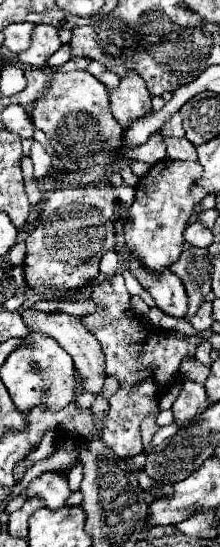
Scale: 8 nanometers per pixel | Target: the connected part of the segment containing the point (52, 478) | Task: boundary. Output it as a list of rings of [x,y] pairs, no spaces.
[[[45,472],[37,480],[33,480],[25,488],[27,498],[41,498],[45,500],[49,510],[59,510],[65,506],[65,500],[69,498],[71,490],[67,486],[67,480],[55,472]]]

